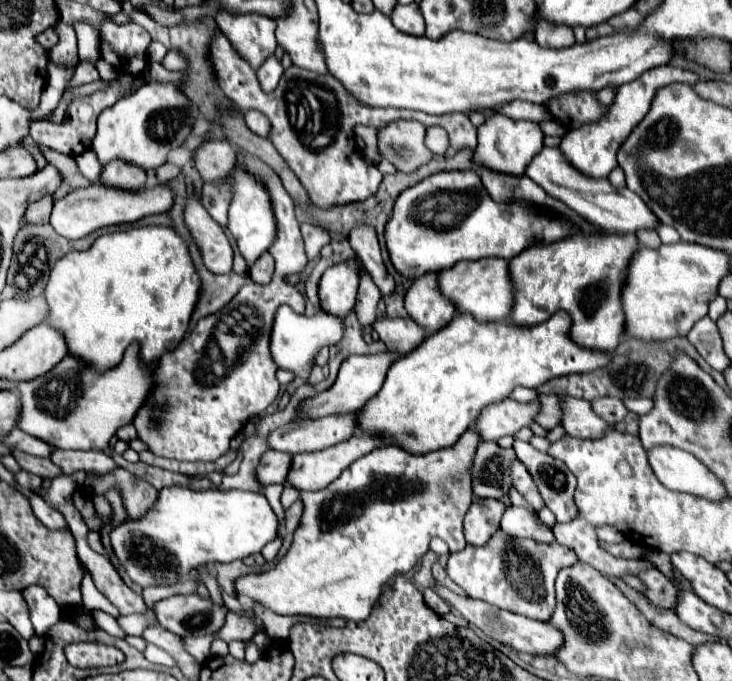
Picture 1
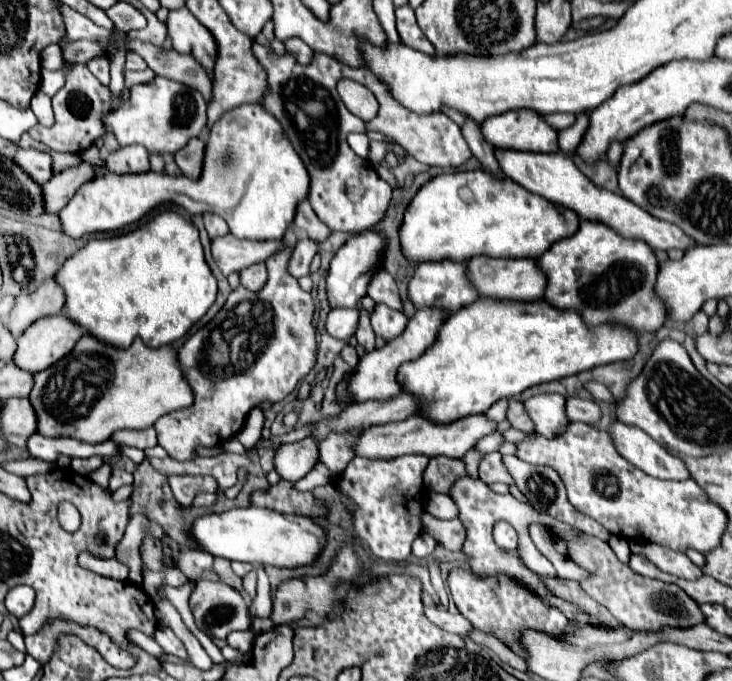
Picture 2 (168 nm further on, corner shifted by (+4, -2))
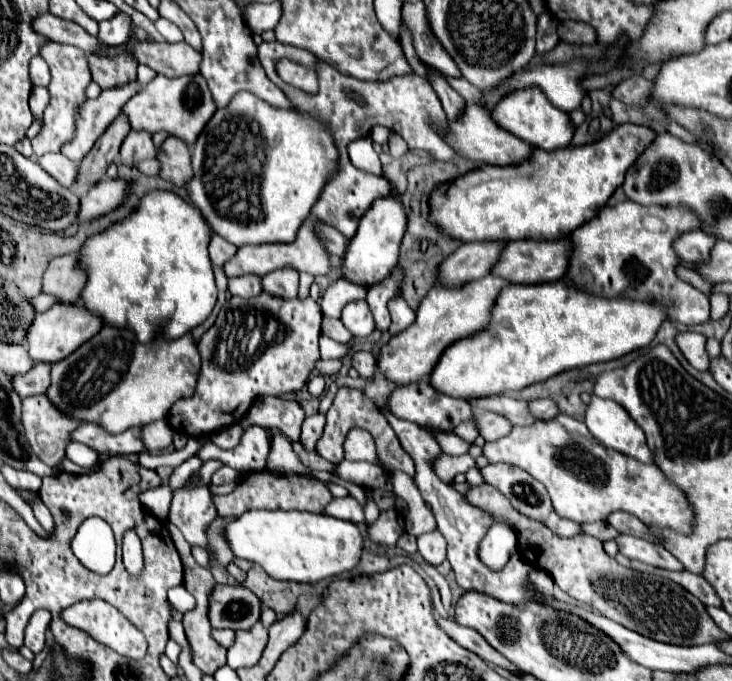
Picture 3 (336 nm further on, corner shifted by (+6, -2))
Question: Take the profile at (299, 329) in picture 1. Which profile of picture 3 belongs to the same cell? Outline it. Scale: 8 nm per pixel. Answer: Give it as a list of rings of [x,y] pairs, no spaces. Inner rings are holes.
[[[355,300],[355,302],[349,302],[345,308],[343,308],[343,316],[341,316],[341,322],[359,338],[365,338],[369,336],[373,330],[375,330],[375,322],[373,322],[373,314],[367,306],[365,300]]]

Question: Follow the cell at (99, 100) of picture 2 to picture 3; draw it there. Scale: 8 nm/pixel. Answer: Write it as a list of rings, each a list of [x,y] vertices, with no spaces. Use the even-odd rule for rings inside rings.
[[[47,40],[41,44],[39,56],[49,64],[51,68],[51,84],[49,88],[49,106],[45,108],[45,116],[43,116],[43,128],[41,132],[31,140],[33,142],[33,154],[39,158],[47,152],[59,152],[61,146],[73,138],[75,132],[75,110],[77,106],[81,106],[85,102],[85,88],[91,82],[91,72],[89,72],[89,62],[87,62],[87,54],[77,48],[77,46],[69,46],[69,44],[59,44],[53,40]]]

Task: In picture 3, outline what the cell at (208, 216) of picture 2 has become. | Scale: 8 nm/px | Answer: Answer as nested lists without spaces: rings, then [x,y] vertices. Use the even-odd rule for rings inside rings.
[[[219,234],[213,236],[211,244],[209,244],[209,254],[211,254],[211,262],[217,264],[219,268],[223,268],[223,264],[233,258],[233,254],[237,252],[237,248],[233,248],[233,244],[229,244],[227,240],[223,240]]]

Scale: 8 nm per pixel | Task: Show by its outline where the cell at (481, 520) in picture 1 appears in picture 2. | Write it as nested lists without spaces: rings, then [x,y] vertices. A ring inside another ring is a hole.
[[[423,514],[423,524],[425,530],[437,540],[441,540],[441,544],[447,550],[459,552],[463,548],[463,524],[459,520],[437,520],[431,514]]]

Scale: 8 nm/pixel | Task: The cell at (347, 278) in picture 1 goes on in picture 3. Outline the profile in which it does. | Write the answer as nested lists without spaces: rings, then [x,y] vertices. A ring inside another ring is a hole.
[[[391,184],[391,196],[385,198],[377,198],[371,208],[367,210],[367,214],[361,218],[359,222],[359,230],[353,236],[347,254],[343,258],[343,278],[349,278],[355,284],[363,284],[373,286],[381,280],[385,280],[393,266],[397,266],[397,258],[399,258],[399,244],[401,238],[405,234],[405,226],[407,226],[407,218],[405,218],[405,206],[401,206],[401,200],[397,198],[397,188],[395,184]]]

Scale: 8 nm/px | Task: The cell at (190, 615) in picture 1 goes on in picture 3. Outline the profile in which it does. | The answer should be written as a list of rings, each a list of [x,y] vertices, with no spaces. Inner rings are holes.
[[[217,584],[209,598],[209,620],[213,628],[249,630],[261,616],[259,598],[245,586]]]

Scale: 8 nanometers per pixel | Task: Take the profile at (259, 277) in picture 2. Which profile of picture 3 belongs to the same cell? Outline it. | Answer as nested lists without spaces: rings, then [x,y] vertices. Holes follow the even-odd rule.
[[[259,276],[229,278],[229,292],[231,296],[239,296],[239,298],[253,298],[261,294],[261,278]]]

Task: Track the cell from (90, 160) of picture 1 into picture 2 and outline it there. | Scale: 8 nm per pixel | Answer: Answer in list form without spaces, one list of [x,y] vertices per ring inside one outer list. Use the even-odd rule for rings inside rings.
[[[89,146],[87,150],[83,150],[83,152],[81,152],[81,160],[83,160],[83,162],[91,162],[91,164],[95,164],[95,166],[105,166],[103,154],[101,154],[101,150],[99,150],[97,146]]]

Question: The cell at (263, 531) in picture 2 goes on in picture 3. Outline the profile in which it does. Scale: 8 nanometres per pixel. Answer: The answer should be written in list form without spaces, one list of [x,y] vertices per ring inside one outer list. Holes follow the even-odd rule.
[[[249,510],[227,524],[227,542],[237,558],[263,566],[275,580],[293,582],[319,582],[349,572],[363,552],[363,534],[357,524],[301,510]]]

